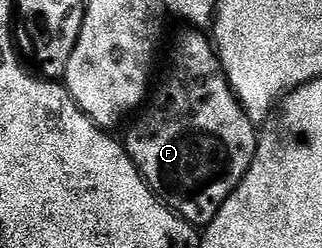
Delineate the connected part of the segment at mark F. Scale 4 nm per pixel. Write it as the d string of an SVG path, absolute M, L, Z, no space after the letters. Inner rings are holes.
M183 28L165 54L166 50L161 58L163 71L160 74L158 71L157 81L146 99L145 109L127 130L125 149L139 169L139 175L163 205L168 206L190 226L206 228L213 216L217 216L221 204L225 204L228 196L247 175L259 143L257 126L247 119L243 106L231 91L219 56L206 33L194 28Z

